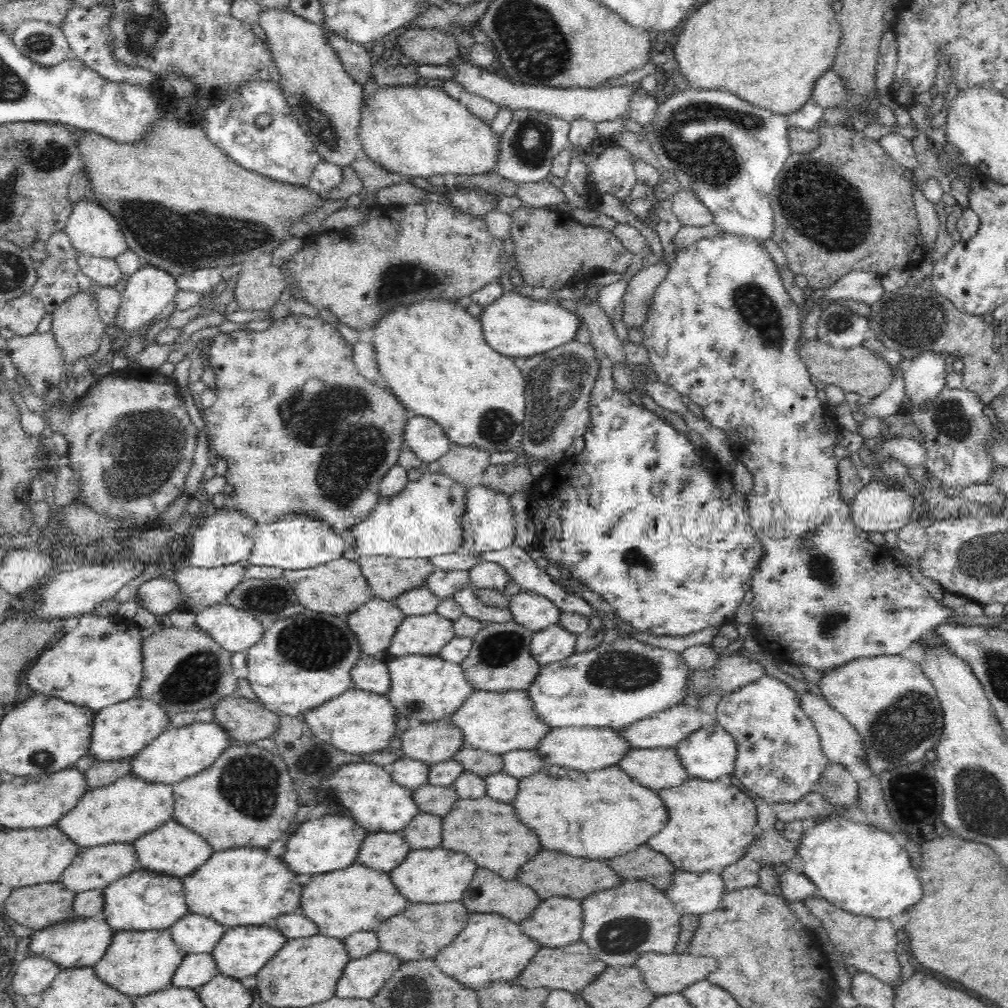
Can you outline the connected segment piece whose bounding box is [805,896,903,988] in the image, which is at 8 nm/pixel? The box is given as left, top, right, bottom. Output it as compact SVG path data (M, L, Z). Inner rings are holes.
M822 896L805 900L805 905L811 914L818 917L832 944L836 945L836 949L844 953L847 964L852 965L859 972L868 973L892 988L900 984L903 964L900 963L898 955L901 945L898 943L897 930L894 930L889 919L874 920L856 916L830 904Z

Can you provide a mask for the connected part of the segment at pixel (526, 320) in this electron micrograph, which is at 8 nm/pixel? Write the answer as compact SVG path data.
M504 293L490 306L483 307L479 319L485 339L494 350L510 357L528 358L576 341L578 330L582 328L582 319L578 315L553 299L532 300L519 293Z

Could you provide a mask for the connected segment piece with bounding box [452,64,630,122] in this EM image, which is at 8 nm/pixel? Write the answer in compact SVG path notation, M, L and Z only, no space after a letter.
M462 64L454 67L456 74L452 80L459 83L460 86L472 94L485 96L500 105L500 107L509 110L533 109L544 111L548 114L554 114L556 117L572 121L577 118L586 118L590 121L614 121L623 116L623 113L629 109L630 85L623 87L605 87L561 89L549 86L534 86L527 84L513 83L503 77L498 77L494 73L483 71L481 67L472 64Z

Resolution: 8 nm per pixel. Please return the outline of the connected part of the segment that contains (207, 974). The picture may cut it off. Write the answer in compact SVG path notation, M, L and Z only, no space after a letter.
M192 953L173 976L173 984L179 987L188 986L199 989L220 973L213 953Z

